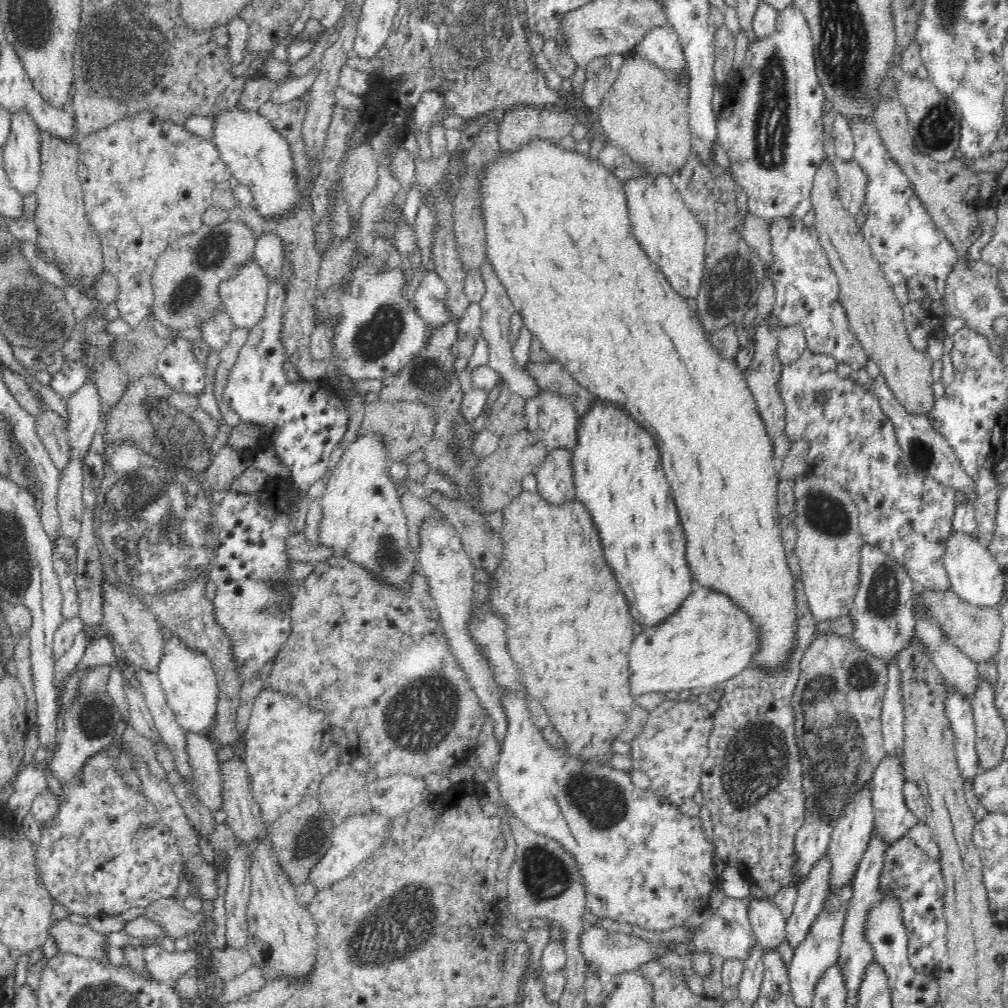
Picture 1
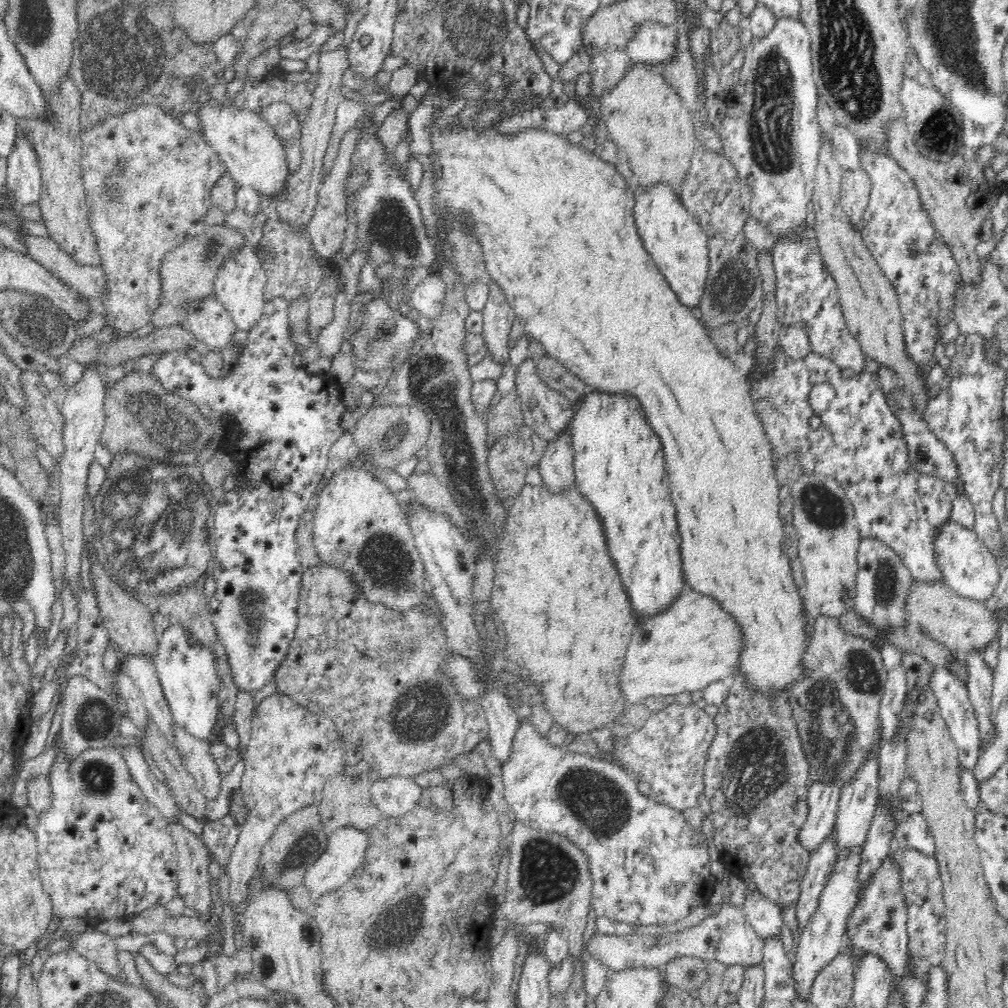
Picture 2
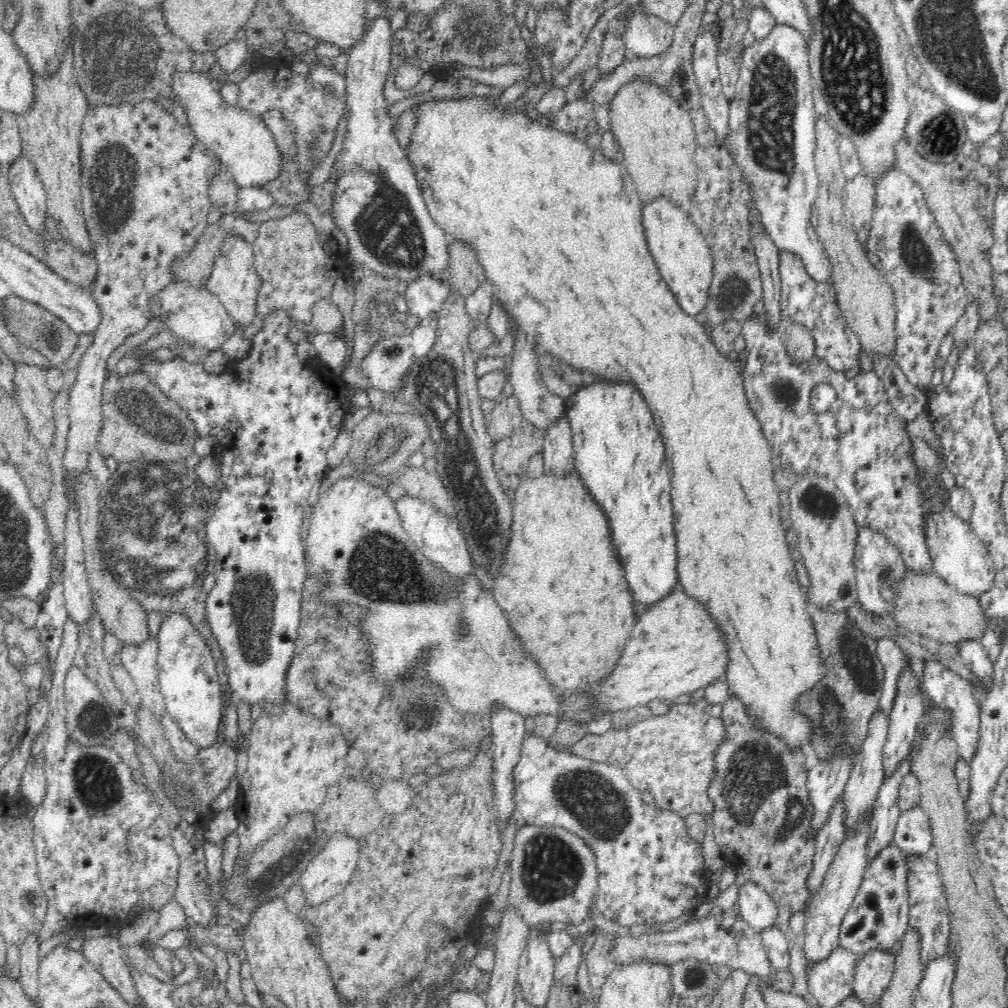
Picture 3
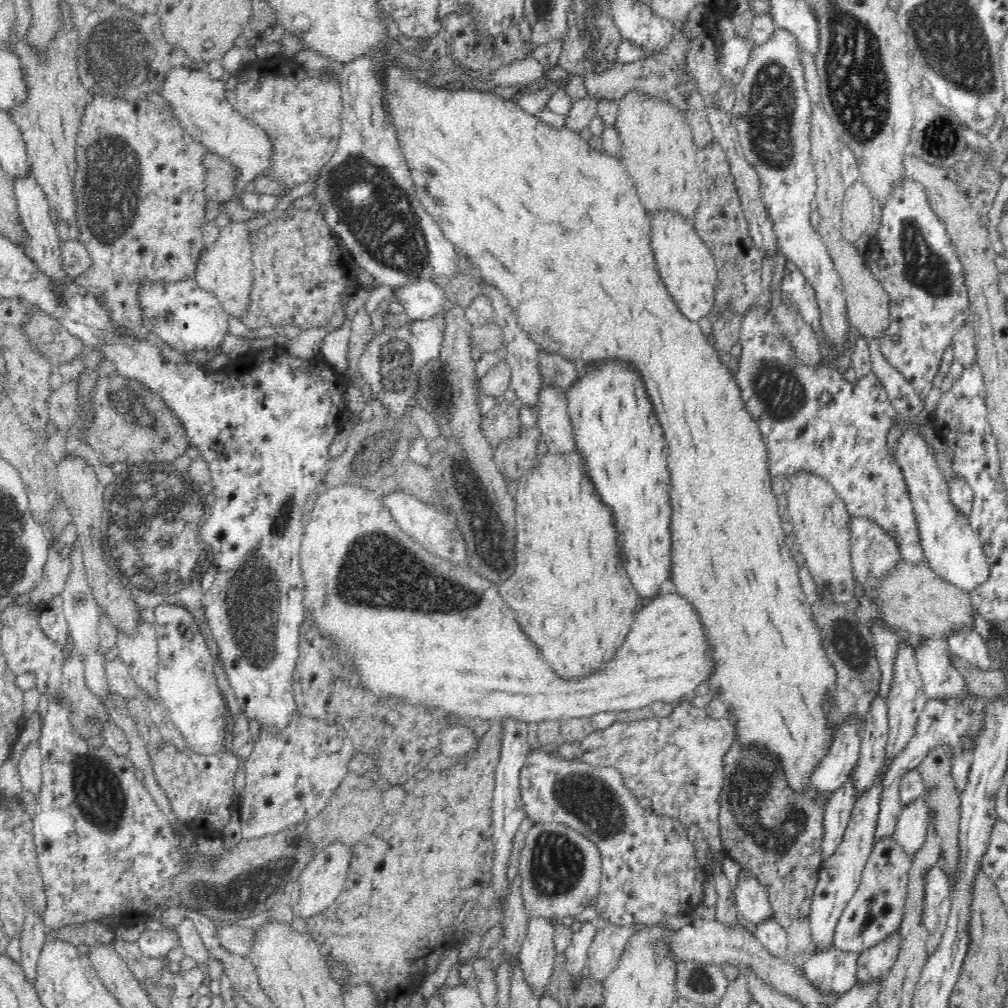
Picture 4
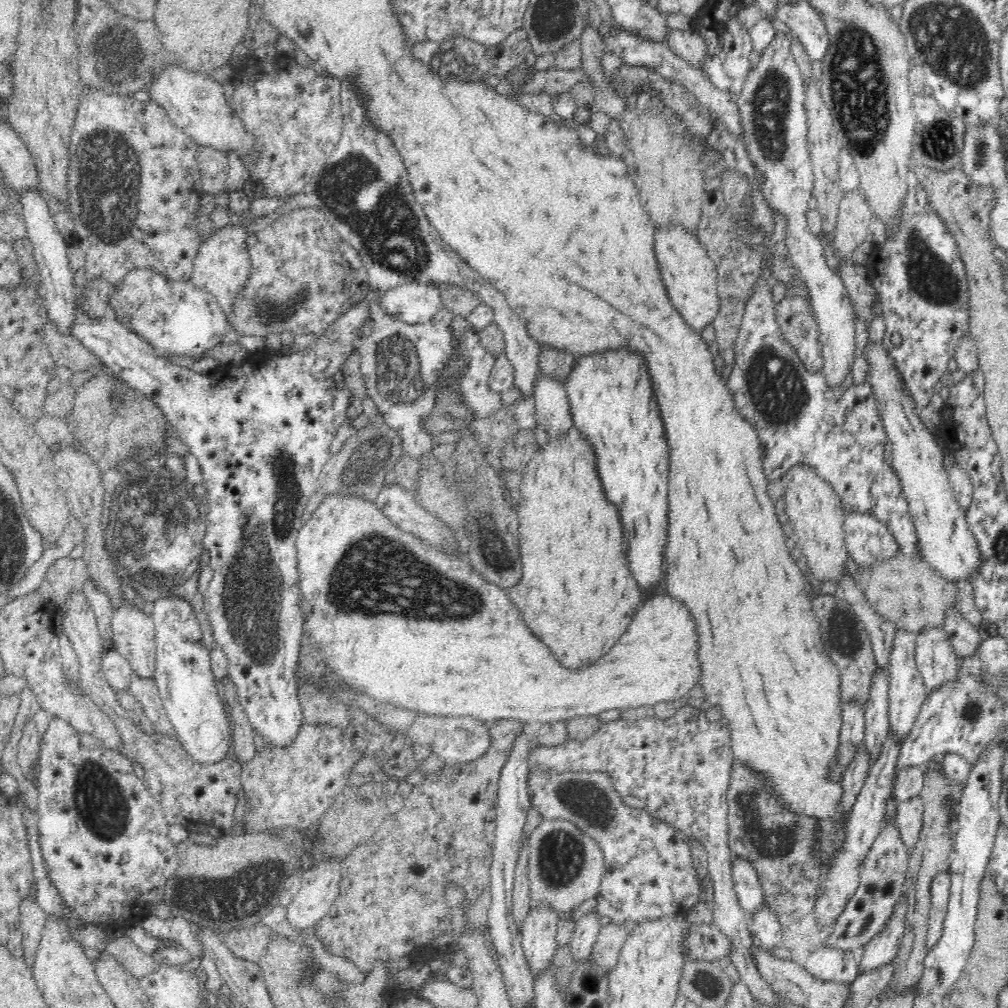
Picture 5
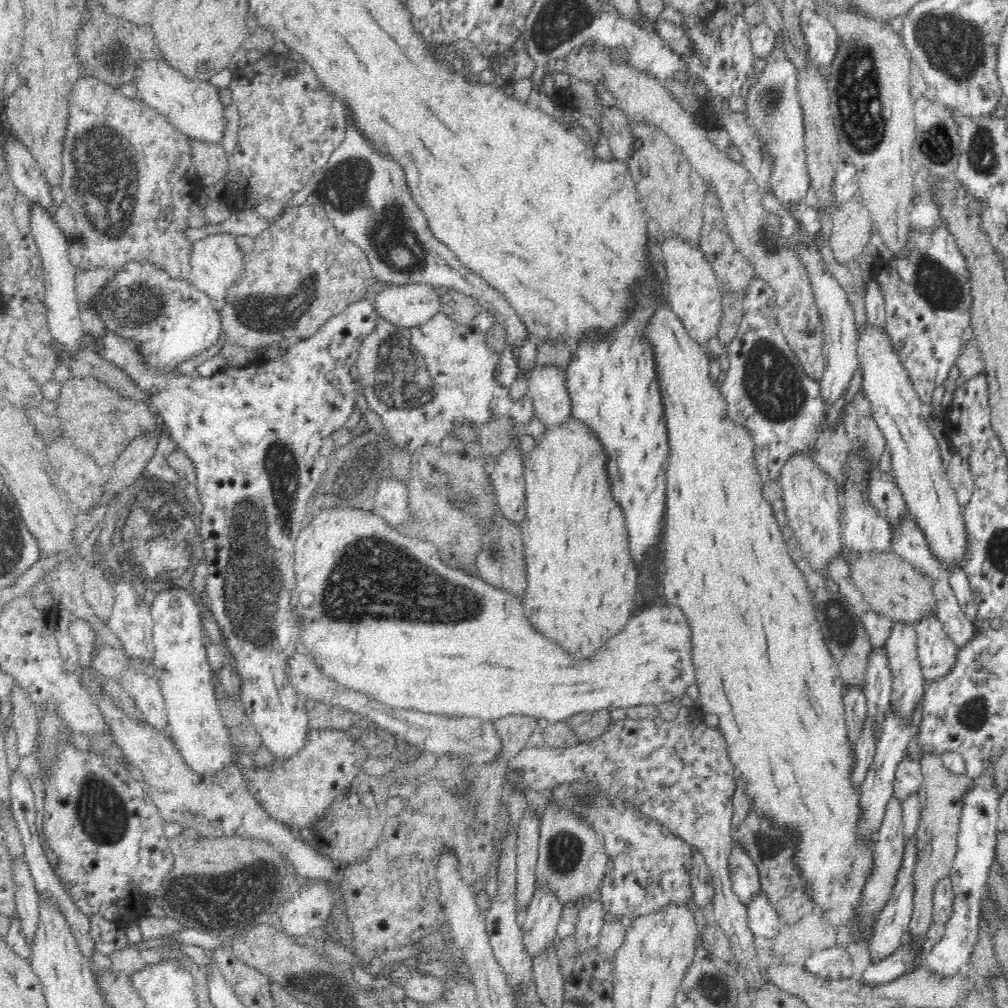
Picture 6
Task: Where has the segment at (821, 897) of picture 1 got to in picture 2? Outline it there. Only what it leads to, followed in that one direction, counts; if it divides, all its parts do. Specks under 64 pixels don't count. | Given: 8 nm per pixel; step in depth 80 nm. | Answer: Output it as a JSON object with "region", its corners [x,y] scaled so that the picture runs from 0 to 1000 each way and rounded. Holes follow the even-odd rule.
{"region":[[[825,825],[804,848],[800,866],[794,877],[794,889],[789,897],[791,914],[794,919],[793,925],[797,924],[804,910],[810,905],[813,889],[823,873],[825,862],[830,856],[829,847],[831,847],[829,828]]]}

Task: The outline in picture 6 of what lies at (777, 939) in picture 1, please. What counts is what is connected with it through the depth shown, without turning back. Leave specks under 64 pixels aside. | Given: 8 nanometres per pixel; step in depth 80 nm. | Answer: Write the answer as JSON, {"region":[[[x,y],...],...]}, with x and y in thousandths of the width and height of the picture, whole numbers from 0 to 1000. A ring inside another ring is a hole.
{"region":[[[727,837],[722,852],[722,863],[726,883],[738,897],[755,883],[754,869],[746,850],[736,843],[734,838]]]}

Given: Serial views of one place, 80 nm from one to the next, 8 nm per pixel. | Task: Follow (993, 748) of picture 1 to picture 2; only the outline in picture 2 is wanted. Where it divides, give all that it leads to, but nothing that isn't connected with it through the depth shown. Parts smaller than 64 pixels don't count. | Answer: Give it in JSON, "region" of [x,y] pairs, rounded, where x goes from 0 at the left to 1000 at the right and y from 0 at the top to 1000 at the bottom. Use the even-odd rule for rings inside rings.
{"region":[[[966,645],[956,652],[961,668],[958,677],[960,690],[964,700],[968,703],[968,711],[970,711],[972,742],[982,738],[982,734],[986,732],[986,726],[988,726],[988,721],[984,719],[982,714],[985,665],[980,663],[975,651],[976,649],[971,645]]]}

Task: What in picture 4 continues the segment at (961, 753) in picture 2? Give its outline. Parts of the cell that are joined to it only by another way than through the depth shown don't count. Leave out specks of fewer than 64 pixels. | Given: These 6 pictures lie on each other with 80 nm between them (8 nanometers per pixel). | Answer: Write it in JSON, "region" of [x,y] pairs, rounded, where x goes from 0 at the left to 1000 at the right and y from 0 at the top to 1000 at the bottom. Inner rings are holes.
{"region":[[[919,632],[912,638],[908,651],[916,687],[920,692],[961,695],[964,688],[956,672],[941,656],[943,645],[937,633]]]}

